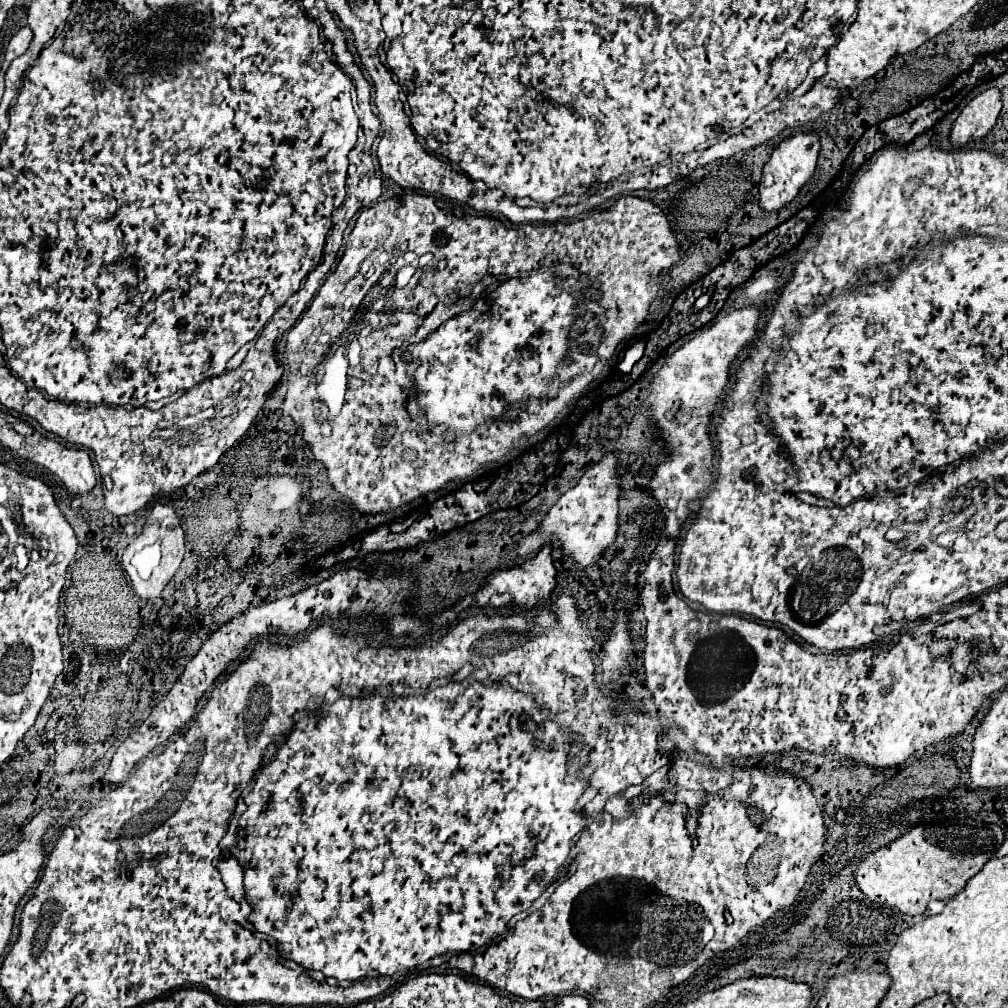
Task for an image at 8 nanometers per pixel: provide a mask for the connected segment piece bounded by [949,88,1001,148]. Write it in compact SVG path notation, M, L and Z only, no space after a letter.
M989 88L975 96L959 114L951 128L951 144L955 148L961 148L969 142L981 140L991 132L991 128L997 122L997 116L1001 112L1001 98L997 88Z

